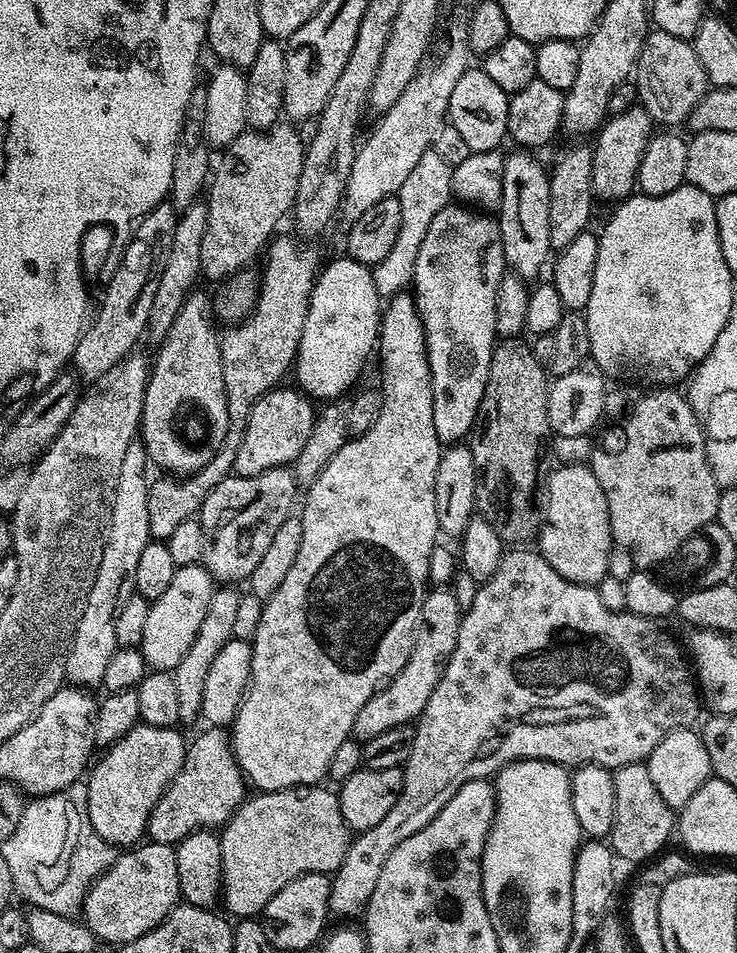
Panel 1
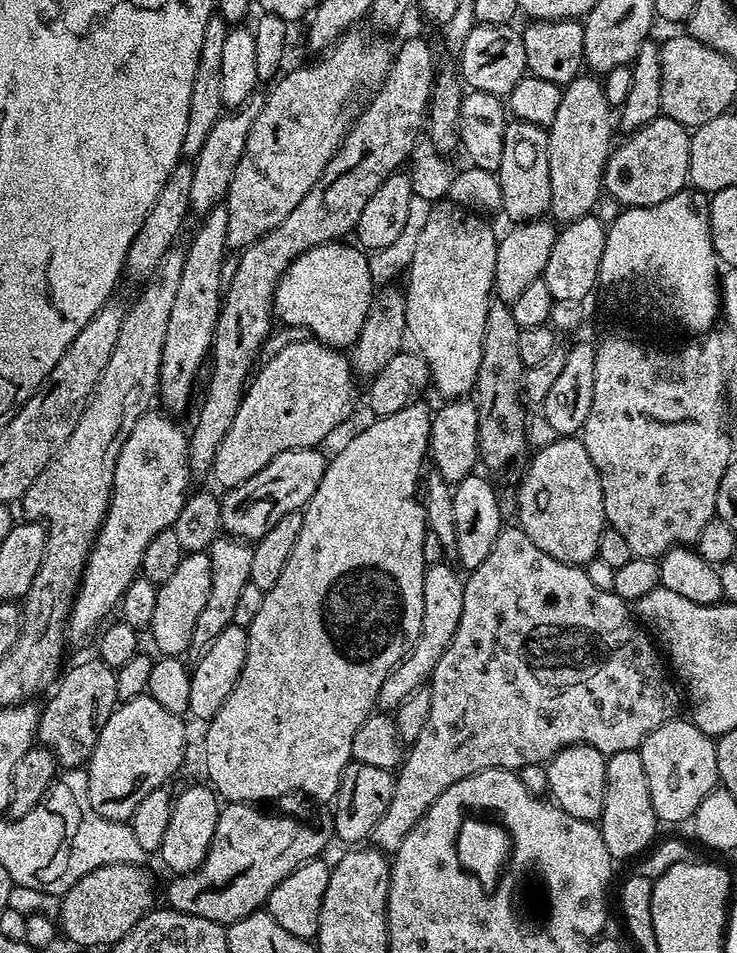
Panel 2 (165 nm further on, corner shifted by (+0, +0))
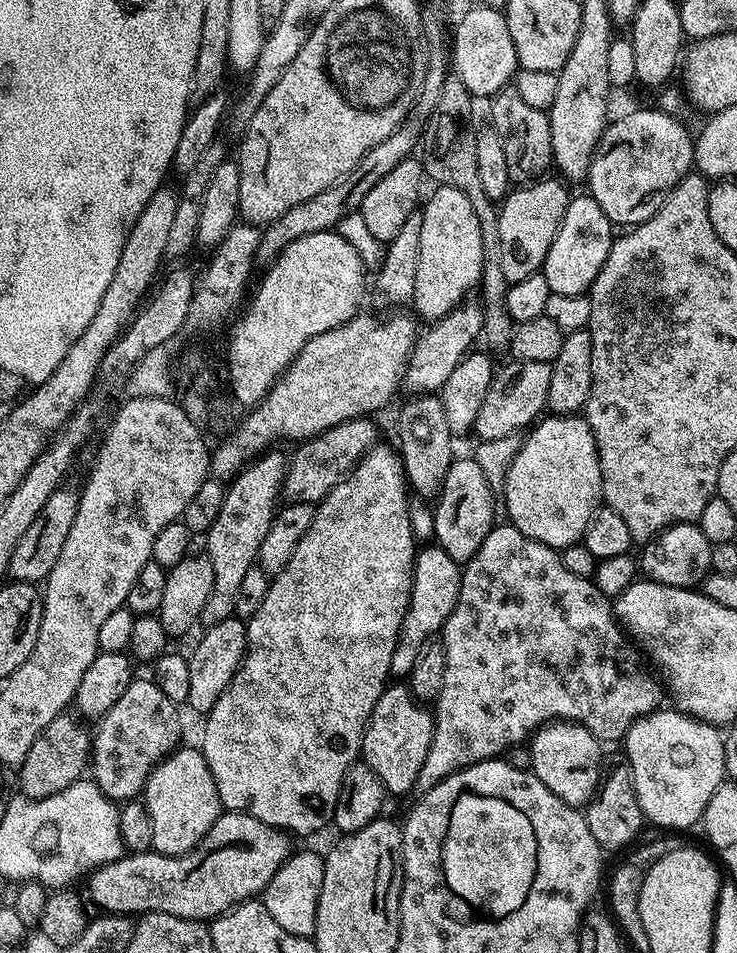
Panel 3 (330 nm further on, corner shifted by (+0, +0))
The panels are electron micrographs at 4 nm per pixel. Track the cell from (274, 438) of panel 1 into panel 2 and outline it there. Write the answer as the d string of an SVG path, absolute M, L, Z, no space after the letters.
M315 338L307 339L296 340L293 344L286 345L281 352L274 353L265 364L263 361L259 365L258 371L251 377L242 402L238 406L238 414L234 414L234 422L230 422L226 438L222 438L218 454L214 454L210 480L217 484L215 485L217 489L236 488L242 482L246 482L246 478L254 478L258 470L274 462L274 458L278 458L278 454L286 450L323 445L323 440L351 414L354 373L349 357L343 351Z

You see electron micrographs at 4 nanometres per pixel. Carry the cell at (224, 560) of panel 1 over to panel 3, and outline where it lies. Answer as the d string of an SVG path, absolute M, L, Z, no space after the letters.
M360 416L357 420L347 420L330 430L320 432L310 440L303 441L300 448L290 456L288 475L284 479L284 492L289 501L301 500L307 504L319 505L352 472L373 449L377 447L380 432L375 419Z

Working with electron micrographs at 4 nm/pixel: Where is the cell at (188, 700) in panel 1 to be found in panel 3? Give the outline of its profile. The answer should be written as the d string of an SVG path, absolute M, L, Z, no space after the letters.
M265 451L245 464L227 485L222 510L214 526L210 526L206 533L206 554L210 558L210 566L214 566L214 586L210 589L210 598L206 598L206 606L202 606L200 624L204 628L213 628L218 622L226 622L236 616L238 589L246 578L246 570L256 564L258 546L262 546L262 538L266 538L266 530L270 530L270 522L278 511L290 464L282 453L272 451Z

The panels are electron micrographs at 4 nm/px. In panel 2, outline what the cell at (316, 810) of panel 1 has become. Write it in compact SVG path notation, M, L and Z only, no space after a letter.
M232 802L221 807L218 826L214 826L214 838L210 842L210 850L206 858L193 872L185 872L172 878L168 884L167 907L176 912L185 912L191 916L201 916L207 920L213 920L222 925L230 925L235 920L246 918L252 912L259 912L268 903L268 896L295 870L299 864L307 860L317 859L320 852L328 844L328 836L303 824L300 820L291 820L288 816L267 816L259 812L259 807L248 802Z

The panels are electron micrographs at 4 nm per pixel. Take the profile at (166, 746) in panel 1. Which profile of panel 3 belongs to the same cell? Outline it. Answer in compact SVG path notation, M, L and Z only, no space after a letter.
M133 679L130 686L126 686L126 694L110 706L105 716L99 717L100 729L95 730L91 741L90 772L95 782L105 796L113 802L127 802L139 797L144 790L144 784L156 765L181 743L180 740L180 712L181 709L156 685L155 679Z

